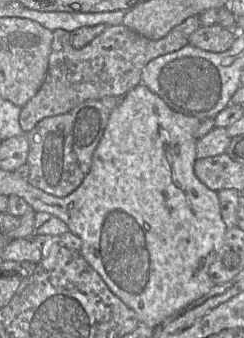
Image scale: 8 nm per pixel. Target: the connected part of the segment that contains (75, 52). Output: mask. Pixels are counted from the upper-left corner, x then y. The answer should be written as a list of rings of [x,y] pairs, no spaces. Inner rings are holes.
[[[191,16],[174,27],[165,37],[158,40],[145,38],[124,25],[108,26],[85,47],[76,49],[70,43],[70,32],[57,29],[53,31],[51,53],[45,80],[26,105],[21,108],[19,124],[28,133],[44,118],[65,114],[81,103],[101,99],[107,96],[123,97],[130,90],[142,83],[142,70],[153,59],[180,50],[188,44],[189,36],[200,27],[199,16]]]

